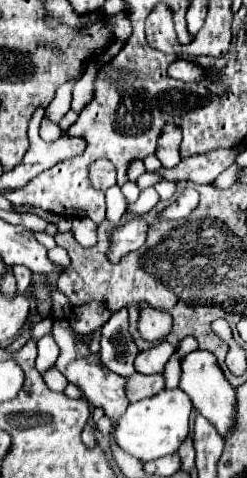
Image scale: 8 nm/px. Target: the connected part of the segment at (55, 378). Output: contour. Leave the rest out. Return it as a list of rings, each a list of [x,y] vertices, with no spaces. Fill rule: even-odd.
[[[56,365],[50,367],[46,373],[42,373],[42,377],[44,377],[44,383],[48,385],[48,389],[52,389],[52,391],[64,391],[68,385],[66,377],[56,369]]]

